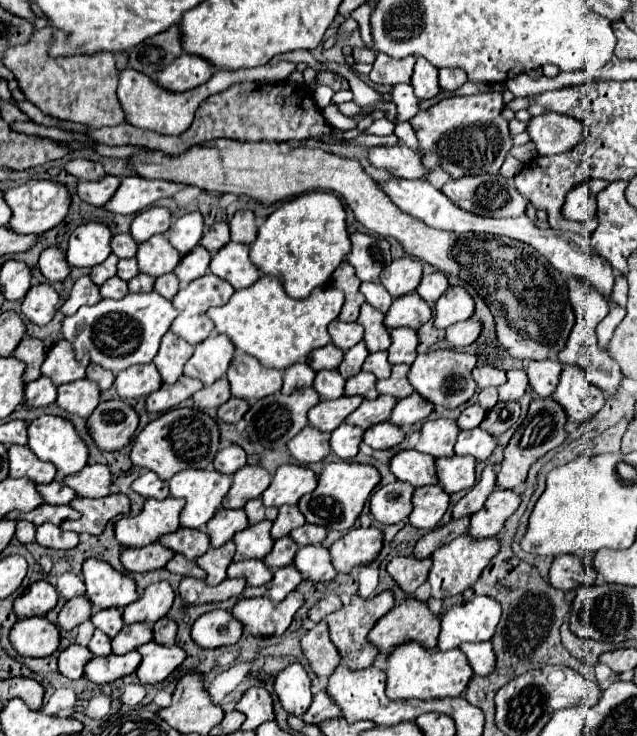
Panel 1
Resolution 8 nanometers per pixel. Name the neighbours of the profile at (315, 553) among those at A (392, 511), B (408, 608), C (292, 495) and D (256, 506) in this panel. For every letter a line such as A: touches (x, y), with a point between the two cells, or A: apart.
A: apart
B: apart
C: apart
D: apart

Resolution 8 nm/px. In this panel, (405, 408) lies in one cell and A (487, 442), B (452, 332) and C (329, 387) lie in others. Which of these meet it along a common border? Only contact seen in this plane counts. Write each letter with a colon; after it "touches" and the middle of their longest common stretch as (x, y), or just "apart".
A: apart
B: apart
C: apart

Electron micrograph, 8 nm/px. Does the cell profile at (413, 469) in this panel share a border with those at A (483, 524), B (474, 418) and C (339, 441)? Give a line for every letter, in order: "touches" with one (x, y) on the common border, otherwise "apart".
A: apart
B: apart
C: apart

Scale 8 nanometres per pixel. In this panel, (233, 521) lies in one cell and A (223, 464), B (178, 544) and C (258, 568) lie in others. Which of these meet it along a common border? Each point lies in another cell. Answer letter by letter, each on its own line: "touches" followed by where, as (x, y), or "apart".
A: apart
B: touches (208, 536)
C: apart

